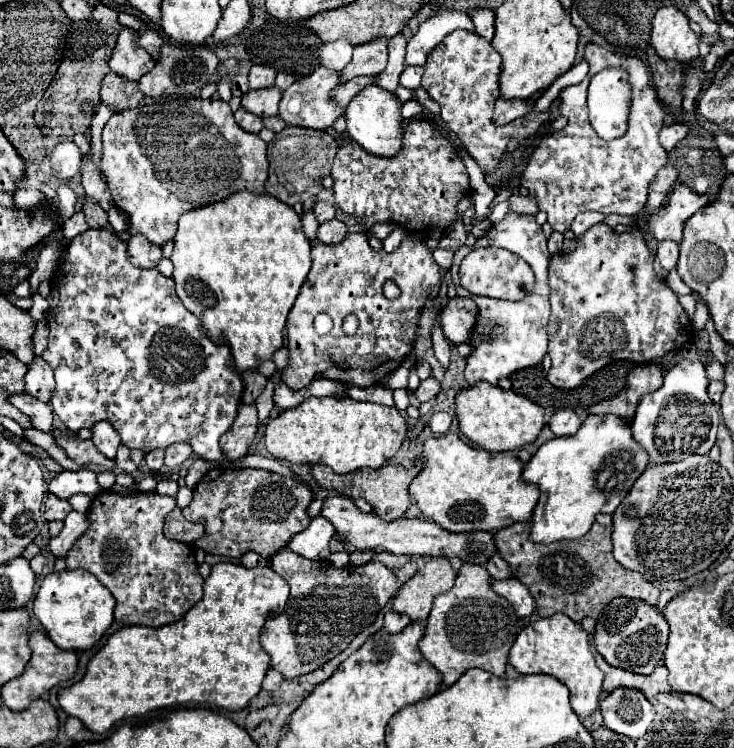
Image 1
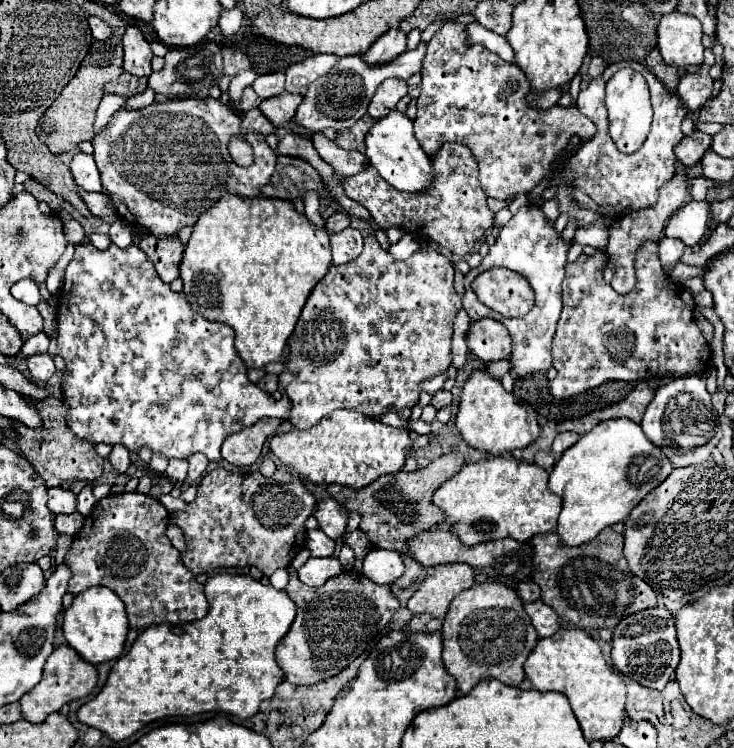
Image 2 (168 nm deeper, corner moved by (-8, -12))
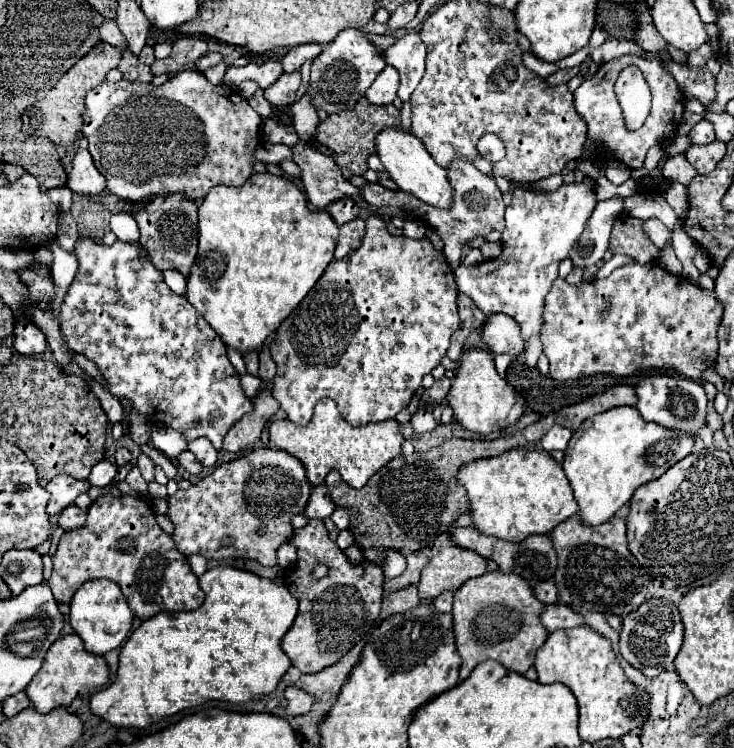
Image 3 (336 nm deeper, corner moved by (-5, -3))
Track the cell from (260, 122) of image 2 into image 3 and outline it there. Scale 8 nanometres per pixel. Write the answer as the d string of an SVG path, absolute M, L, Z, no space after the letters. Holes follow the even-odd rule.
M257 89L257 91L251 95L249 103L251 103L251 107L255 107L255 111L257 111L263 119L267 119L267 117L271 115L271 103L267 103L267 99L263 97L263 89Z

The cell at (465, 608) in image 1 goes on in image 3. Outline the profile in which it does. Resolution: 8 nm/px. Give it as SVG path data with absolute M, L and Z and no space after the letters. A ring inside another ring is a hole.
M489 571L483 577L469 579L455 591L453 601L453 621L455 621L455 641L461 655L461 681L487 659L503 663L509 671L525 673L535 659L535 651L545 643L549 631L543 627L539 615L543 603L535 599L531 585L517 573Z

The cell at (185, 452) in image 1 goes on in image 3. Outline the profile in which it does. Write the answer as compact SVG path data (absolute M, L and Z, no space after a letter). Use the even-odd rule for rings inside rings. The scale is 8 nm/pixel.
M193 439L189 443L189 451L203 463L203 467L215 467L217 465L217 449L211 445L209 439Z

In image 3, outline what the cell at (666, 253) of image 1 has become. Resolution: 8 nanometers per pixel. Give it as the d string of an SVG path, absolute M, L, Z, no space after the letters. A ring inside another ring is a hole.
M645 219L643 221L643 229L647 231L649 239L657 245L663 247L667 243L667 239L671 239L671 231L659 221L659 219Z

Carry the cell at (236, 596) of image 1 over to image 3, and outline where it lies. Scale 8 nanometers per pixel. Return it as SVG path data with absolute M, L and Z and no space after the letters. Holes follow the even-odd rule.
M213 567L213 569L207 569L201 577L199 577L199 585L205 593L205 601L199 609L195 611L189 611L189 613L159 613L147 621L141 623L139 629L133 631L133 635L127 639L127 643L123 645L121 649L121 655L119 655L119 669L117 669L117 679L111 683L111 687L95 693L91 697L91 713L101 717L103 721L115 725L115 727L149 727L151 723L157 723L165 717L171 717L175 715L177 711L183 711L183 709L189 709L189 707L197 707L197 705L203 705L205 701L211 701L211 699L217 699L217 701L229 701L229 703L245 703L249 701L253 695L257 693L263 693L263 695L269 695L271 691L275 691L277 683L281 681L281 677L285 675L285 671L291 667L291 661L289 657L285 655L285 651L281 649L281 639L283 635L289 631L289 627L293 625L295 621L295 615L297 615L297 599L289 593L287 585L279 579L265 579L265 577L259 577L255 573L249 573L249 571L241 571L241 569L235 569L235 567Z

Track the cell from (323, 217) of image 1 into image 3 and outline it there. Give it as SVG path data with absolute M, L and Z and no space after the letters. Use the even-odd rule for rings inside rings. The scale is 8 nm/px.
M343 197L343 199L329 205L329 213L337 225L343 225L343 223L349 223L359 217L359 205L353 199Z

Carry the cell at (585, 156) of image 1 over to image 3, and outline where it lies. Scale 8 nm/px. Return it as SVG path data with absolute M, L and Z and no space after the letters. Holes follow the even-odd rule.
M621 55L617 59L611 59L611 61L605 63L605 67L599 71L597 77L593 77L589 81L583 81L573 95L575 95L577 113L587 121L589 139L593 139L599 145L601 155L613 155L617 161L621 161L629 169L643 169L647 149L653 147L653 145L665 143L677 131L677 125L681 123L683 111L685 111L683 93L679 91L675 79L665 69L663 61L655 59L655 57L647 59L647 57L641 57L641 55ZM629 65L635 65L635 67L641 69L641 73L645 75L645 81L649 83L651 93L653 93L651 113L649 113L647 121L643 123L643 127L637 129L637 131L627 131L627 127L623 125L621 107L619 107L619 101L615 99L615 91L613 91L615 79L619 77L619 71L623 67L629 67Z

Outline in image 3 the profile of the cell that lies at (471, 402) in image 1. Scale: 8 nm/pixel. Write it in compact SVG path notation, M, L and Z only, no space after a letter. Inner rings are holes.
M467 347L461 353L455 377L449 389L449 407L455 419L469 431L489 435L491 431L503 431L523 415L523 401L515 389L497 373L493 355L479 347Z

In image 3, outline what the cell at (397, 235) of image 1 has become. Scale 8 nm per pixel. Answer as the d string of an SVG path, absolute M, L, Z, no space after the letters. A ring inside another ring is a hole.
M405 221L403 235L411 237L411 239L425 239L427 231L425 231L425 225L419 223L419 221Z

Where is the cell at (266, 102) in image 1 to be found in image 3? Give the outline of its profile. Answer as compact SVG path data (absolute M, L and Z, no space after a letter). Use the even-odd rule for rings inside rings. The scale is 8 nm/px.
M285 73L279 81L265 89L265 99L275 107L289 107L295 103L295 93L301 87L301 73Z

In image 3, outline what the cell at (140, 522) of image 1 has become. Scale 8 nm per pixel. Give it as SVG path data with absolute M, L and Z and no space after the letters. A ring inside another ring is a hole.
M101 495L91 505L85 527L63 533L53 555L53 575L47 585L57 603L69 603L85 581L99 577L115 581L127 597L129 607L141 619L149 619L161 611L193 611L205 599L187 557L177 551L171 535L157 525L153 505L129 495Z

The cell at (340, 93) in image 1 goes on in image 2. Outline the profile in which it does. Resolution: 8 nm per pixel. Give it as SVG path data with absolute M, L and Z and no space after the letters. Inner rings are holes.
M384 80L378 86L374 98L368 104L368 114L372 118L382 118L392 108L396 108L396 104L402 96L406 96L406 82L402 82L402 80Z

